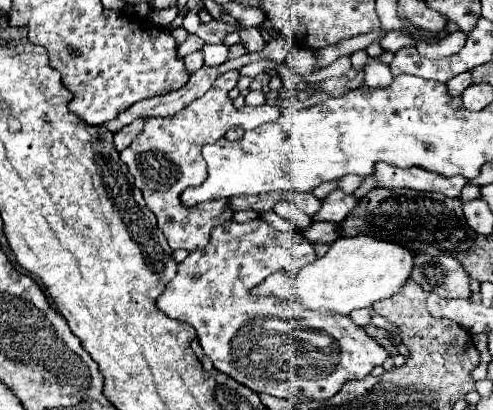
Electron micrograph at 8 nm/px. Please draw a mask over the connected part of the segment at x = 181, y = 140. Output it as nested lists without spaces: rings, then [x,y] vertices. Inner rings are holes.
[[[229,70],[221,74],[201,98],[193,100],[179,114],[173,114],[169,118],[147,118],[141,134],[133,140],[133,144],[119,152],[121,162],[127,164],[129,174],[135,178],[135,186],[143,192],[147,208],[157,216],[157,226],[173,250],[185,248],[191,252],[205,246],[209,242],[211,228],[233,218],[228,199],[221,198],[199,205],[201,207],[188,208],[181,204],[179,196],[185,188],[203,184],[208,176],[206,162],[201,158],[203,144],[221,140],[229,128],[241,126],[247,130],[267,120],[267,110],[259,112],[257,108],[249,106],[243,106],[241,110],[233,108],[233,102],[227,94],[237,86],[238,80],[239,70]],[[259,114],[263,114],[261,122]]]

